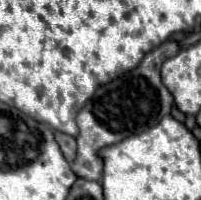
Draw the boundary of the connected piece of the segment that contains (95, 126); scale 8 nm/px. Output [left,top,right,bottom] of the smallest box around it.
[71,42,179,182]

